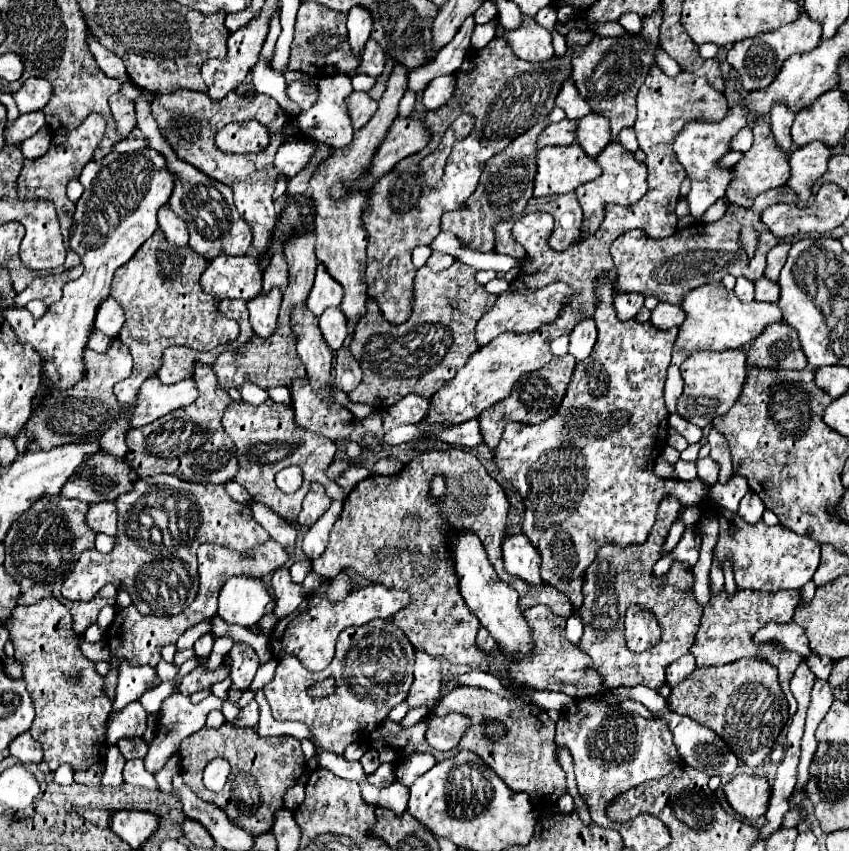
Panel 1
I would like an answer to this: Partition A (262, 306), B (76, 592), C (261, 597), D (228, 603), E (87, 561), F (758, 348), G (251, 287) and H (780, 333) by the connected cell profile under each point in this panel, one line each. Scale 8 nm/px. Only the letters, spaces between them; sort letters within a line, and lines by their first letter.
A
B E
C D
F H
G

